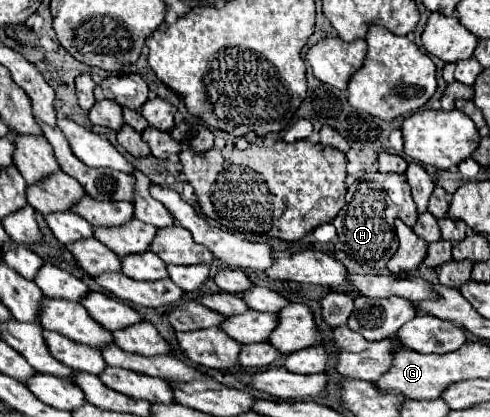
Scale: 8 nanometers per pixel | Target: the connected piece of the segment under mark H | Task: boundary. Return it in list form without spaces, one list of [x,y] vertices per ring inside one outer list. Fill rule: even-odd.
[[[411,163],[405,175],[369,173],[367,179],[361,179],[349,185],[345,195],[345,207],[341,209],[339,217],[333,221],[337,229],[339,249],[343,253],[339,261],[345,265],[345,269],[349,273],[375,273],[375,275],[387,273],[387,261],[397,251],[395,219],[401,219],[407,227],[413,227],[417,221],[417,215],[427,211],[427,203],[433,189],[435,189],[435,183],[427,175],[427,171],[417,163]],[[413,201],[417,203],[417,209]]]

